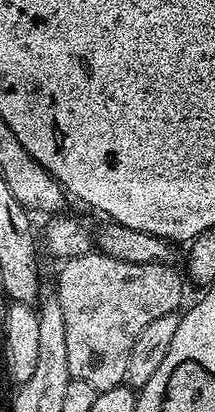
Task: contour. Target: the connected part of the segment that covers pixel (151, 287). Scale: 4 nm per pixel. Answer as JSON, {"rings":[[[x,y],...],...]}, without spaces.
{"rings":[[[101,253],[68,259],[59,267],[62,268],[58,271],[56,294],[60,301],[60,310],[64,313],[64,338],[68,345],[70,378],[88,381],[88,385],[92,385],[92,389],[98,392],[123,386],[126,383],[128,353],[132,353],[136,337],[140,337],[140,332],[149,323],[156,321],[156,317],[164,317],[183,306],[183,276],[179,272],[178,276],[169,263],[132,265],[128,261],[116,261],[116,257]]]}

